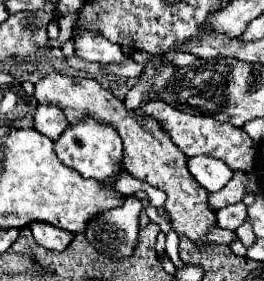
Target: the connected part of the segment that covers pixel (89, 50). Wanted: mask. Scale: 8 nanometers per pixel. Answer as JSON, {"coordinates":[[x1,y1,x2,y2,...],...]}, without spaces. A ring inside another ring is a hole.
{"coordinates":[[73,29,73,39,75,39,75,49,81,59,87,59,89,63,99,63,103,69,111,63,123,63,123,59,129,59,119,45,107,41,99,33,85,31,77,33]]}

